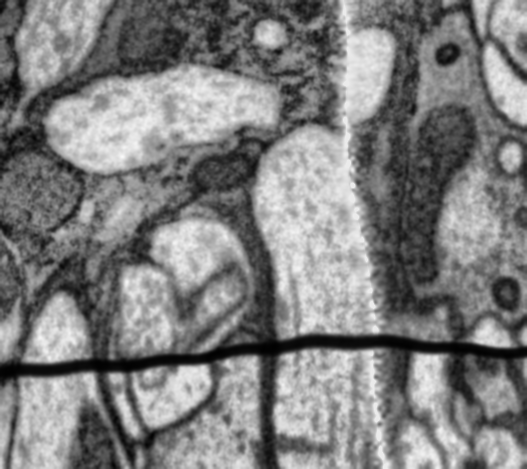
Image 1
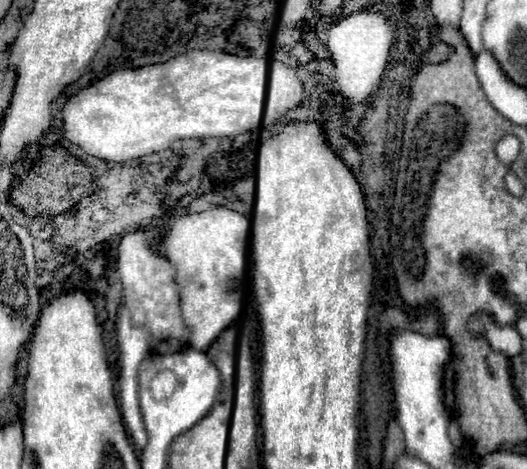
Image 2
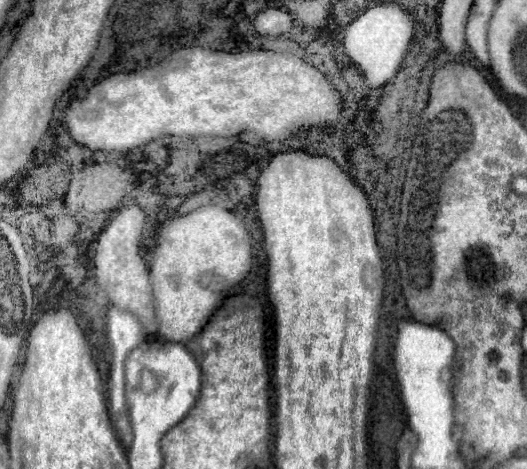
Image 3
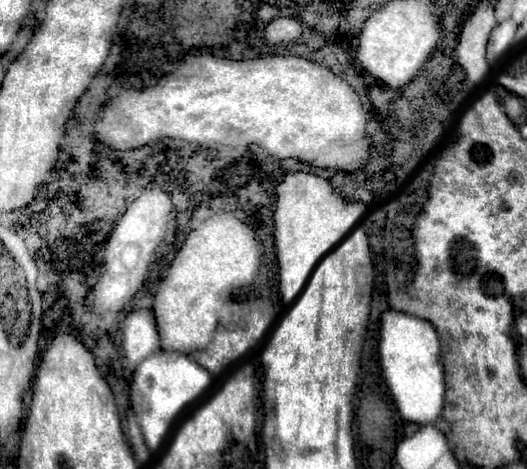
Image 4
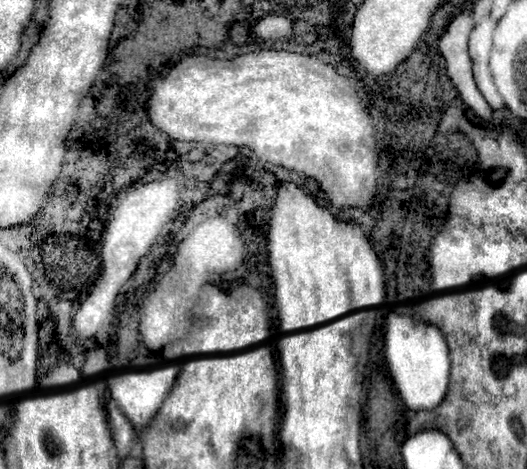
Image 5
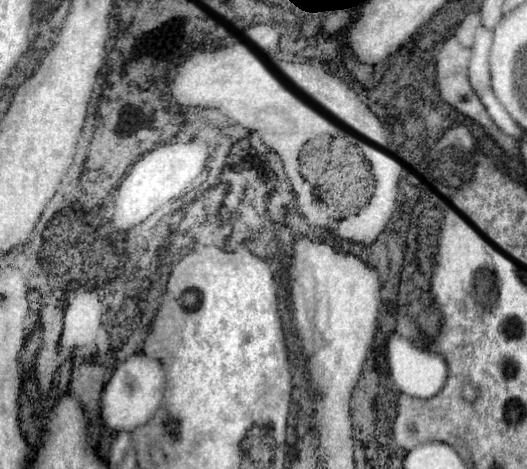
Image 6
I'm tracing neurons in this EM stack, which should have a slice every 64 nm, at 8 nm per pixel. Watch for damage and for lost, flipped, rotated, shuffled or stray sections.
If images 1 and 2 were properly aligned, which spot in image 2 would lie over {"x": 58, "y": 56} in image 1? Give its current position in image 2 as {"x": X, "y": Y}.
{"x": 65, "y": 46}

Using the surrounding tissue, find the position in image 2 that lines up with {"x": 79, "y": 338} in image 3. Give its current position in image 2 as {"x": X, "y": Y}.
{"x": 90, "y": 340}

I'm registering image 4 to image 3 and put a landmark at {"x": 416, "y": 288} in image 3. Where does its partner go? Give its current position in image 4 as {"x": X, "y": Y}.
{"x": 403, "y": 277}

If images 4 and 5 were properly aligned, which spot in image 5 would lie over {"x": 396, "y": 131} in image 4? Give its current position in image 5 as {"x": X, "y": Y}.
{"x": 386, "y": 129}

